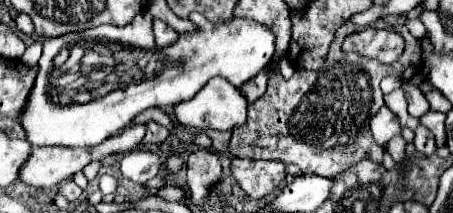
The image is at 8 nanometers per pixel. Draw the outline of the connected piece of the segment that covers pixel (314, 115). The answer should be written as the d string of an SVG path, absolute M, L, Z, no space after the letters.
M349 22L337 28L321 70L295 70L289 80L279 72L269 72L265 94L249 104L247 124L233 130L227 152L251 160L283 160L297 164L303 174L327 178L345 172L361 160L381 164L385 148L373 140L369 130L369 120L385 104L379 82L385 76L413 76L415 64L421 70L421 40L403 36L405 50L399 60L381 64L355 52L343 52L341 44L353 32L357 30Z

